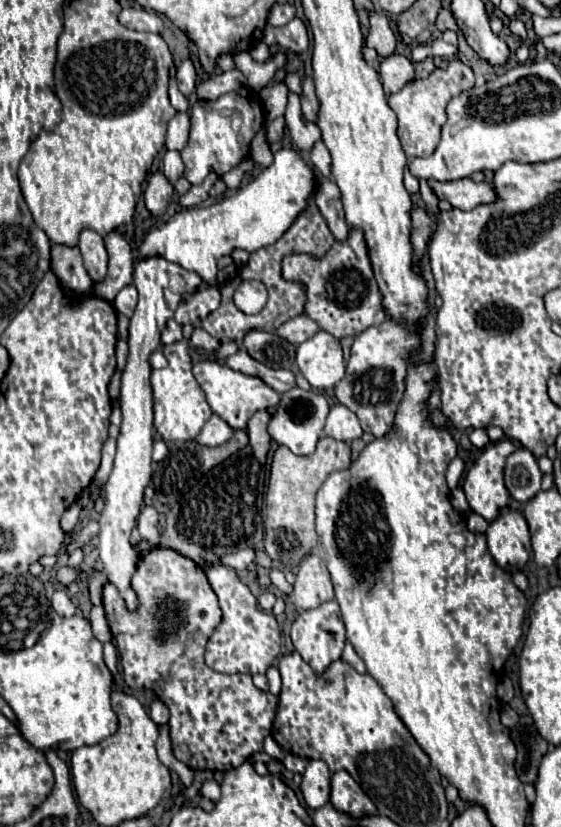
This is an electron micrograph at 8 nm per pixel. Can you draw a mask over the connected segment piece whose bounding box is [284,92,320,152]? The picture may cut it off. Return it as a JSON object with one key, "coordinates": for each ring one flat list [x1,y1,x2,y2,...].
{"coordinates":[[290,92,288,94,288,104,286,104,286,112,284,112,284,118,286,118,286,126,290,130,290,136,294,140,294,144,298,148,302,148,302,152,308,152,316,140,320,140,320,130,314,122,308,122,304,116,302,116,302,110,300,110,300,96]]}

